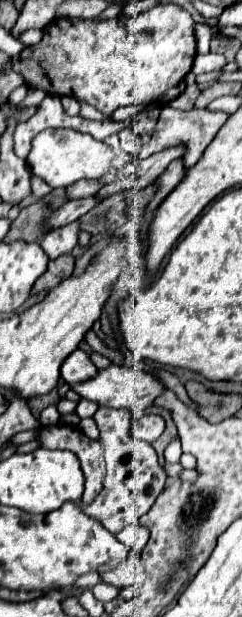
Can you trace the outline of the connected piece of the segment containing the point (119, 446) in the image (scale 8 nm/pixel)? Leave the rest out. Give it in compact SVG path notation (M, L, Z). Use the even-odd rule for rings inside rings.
M98 409L94 413L94 421L100 429L100 443L104 447L104 457L106 457L106 477L104 477L104 489L98 493L98 497L90 503L90 505L84 505L82 511L100 521L110 533L118 533L126 523L132 523L132 521L138 521L144 513L148 513L148 509L154 505L156 497L162 493L162 489L166 487L166 479L168 475L164 473L164 469L160 467L158 463L158 457L156 457L156 451L152 449L152 445L148 443L140 443L140 441L132 441L128 437L128 427L132 423L132 415L130 411L126 409Z

